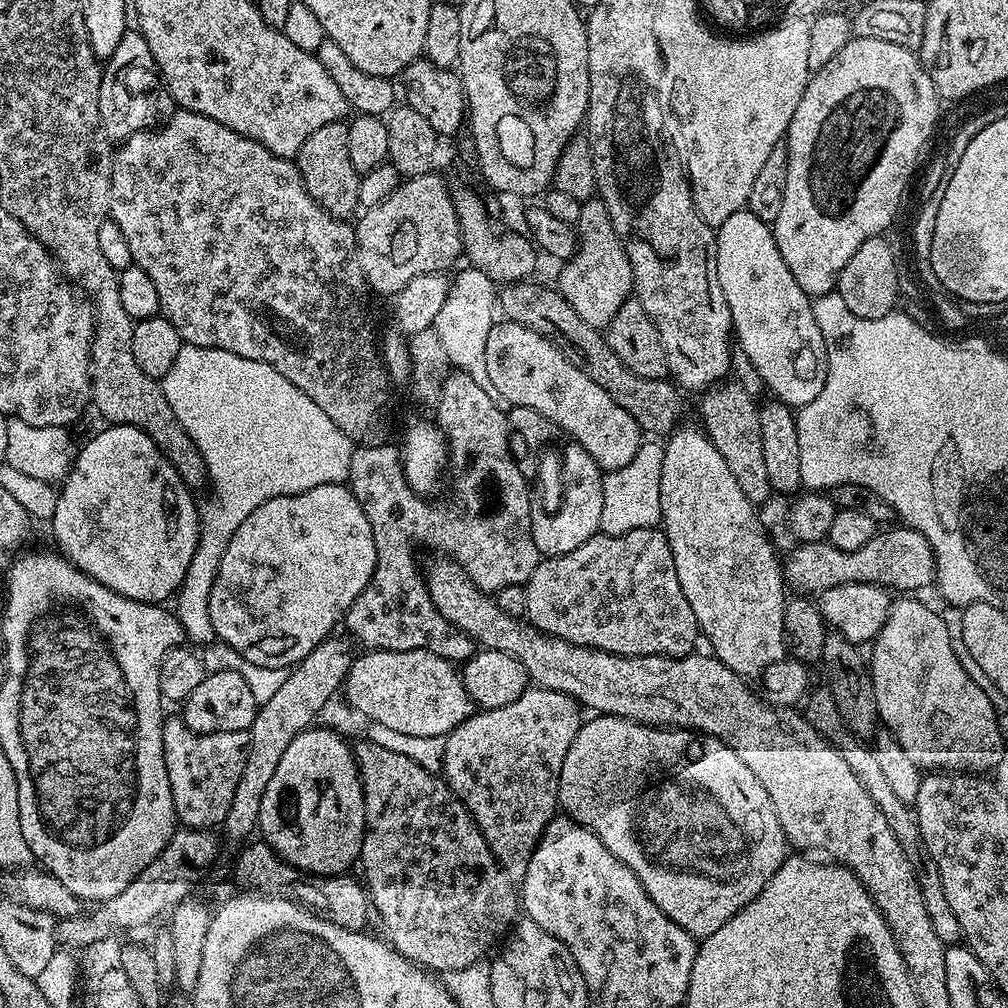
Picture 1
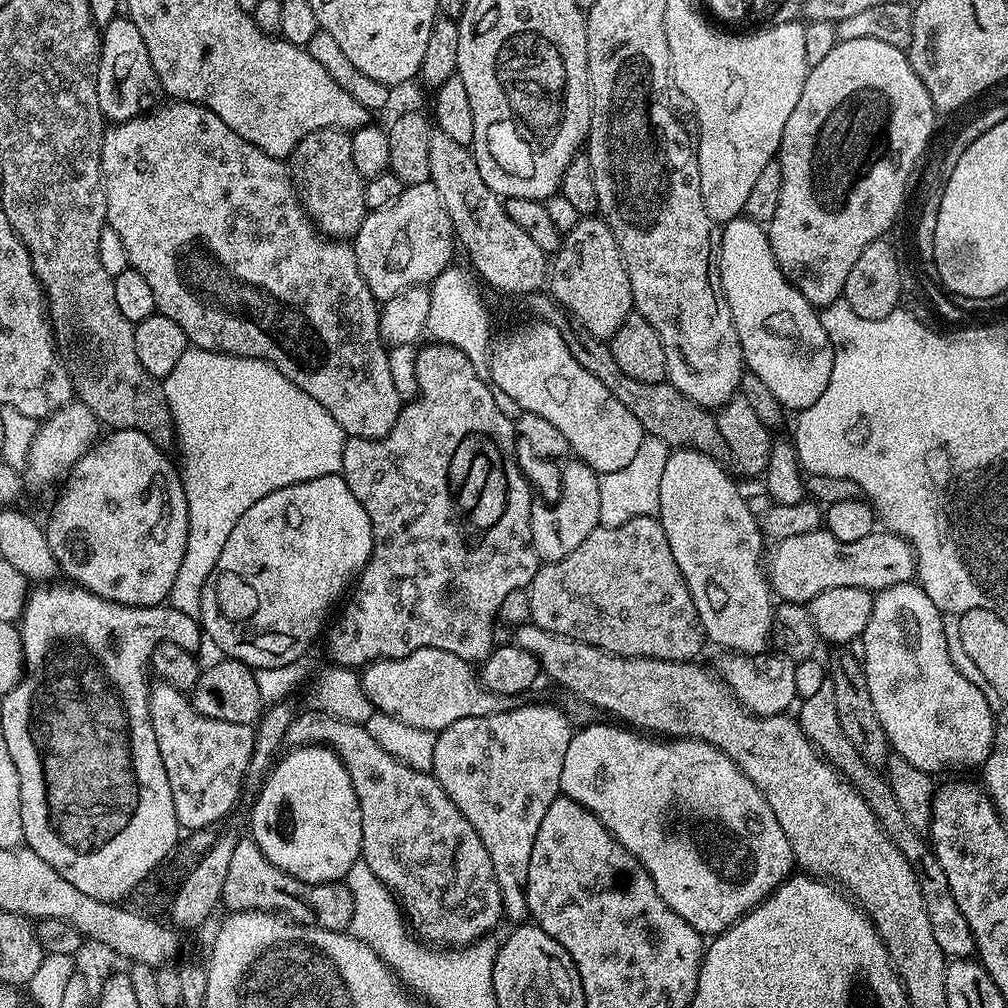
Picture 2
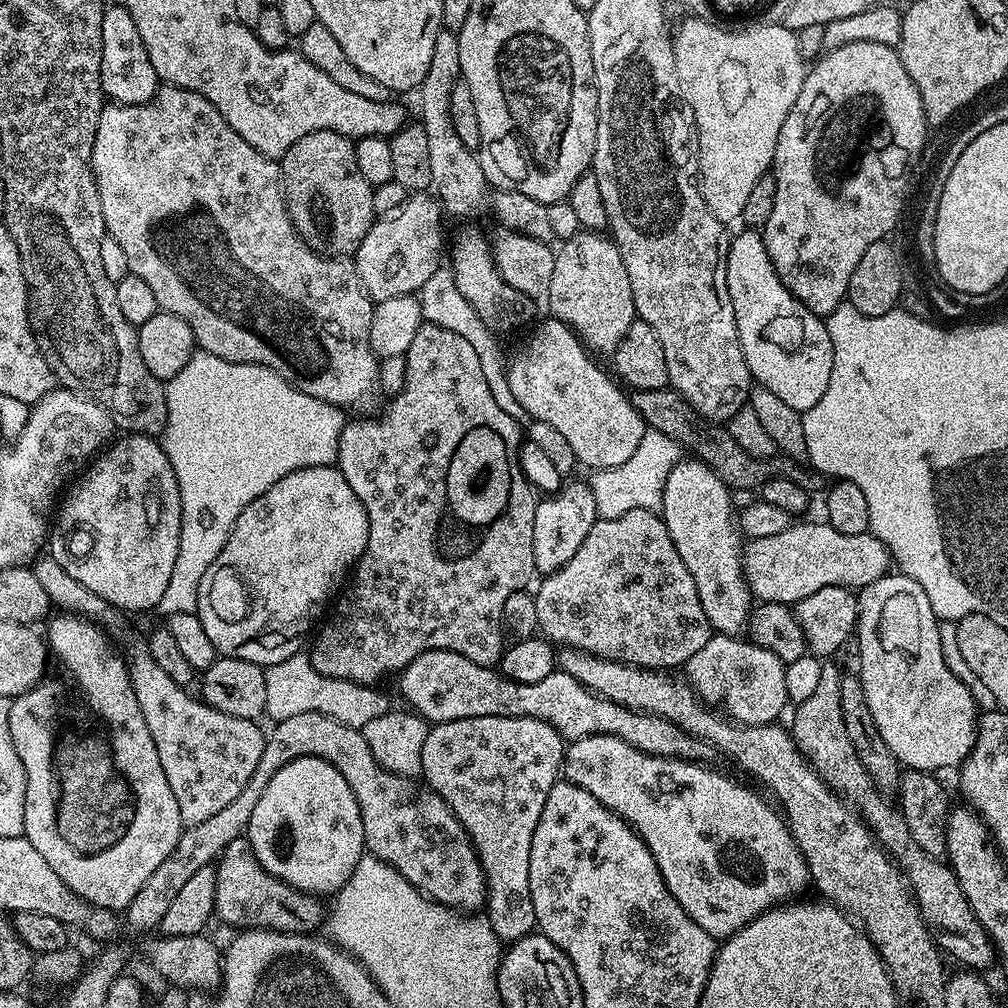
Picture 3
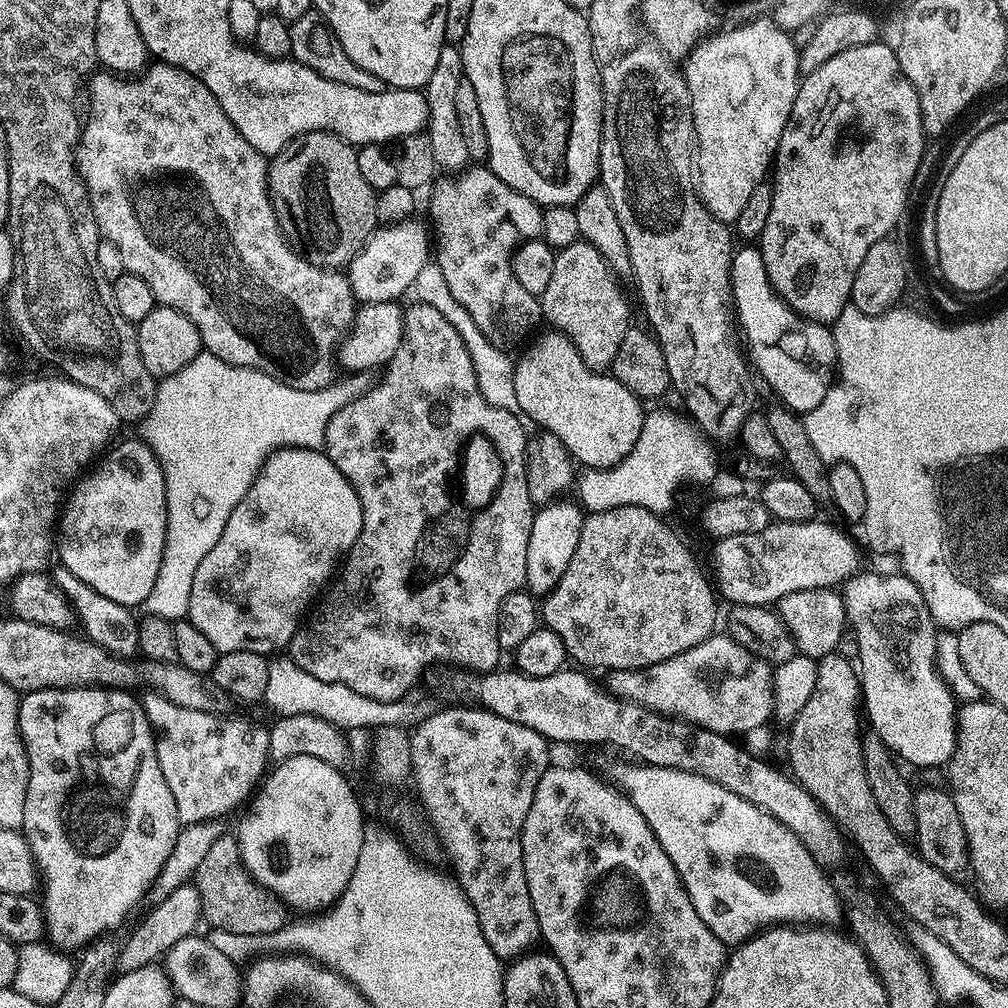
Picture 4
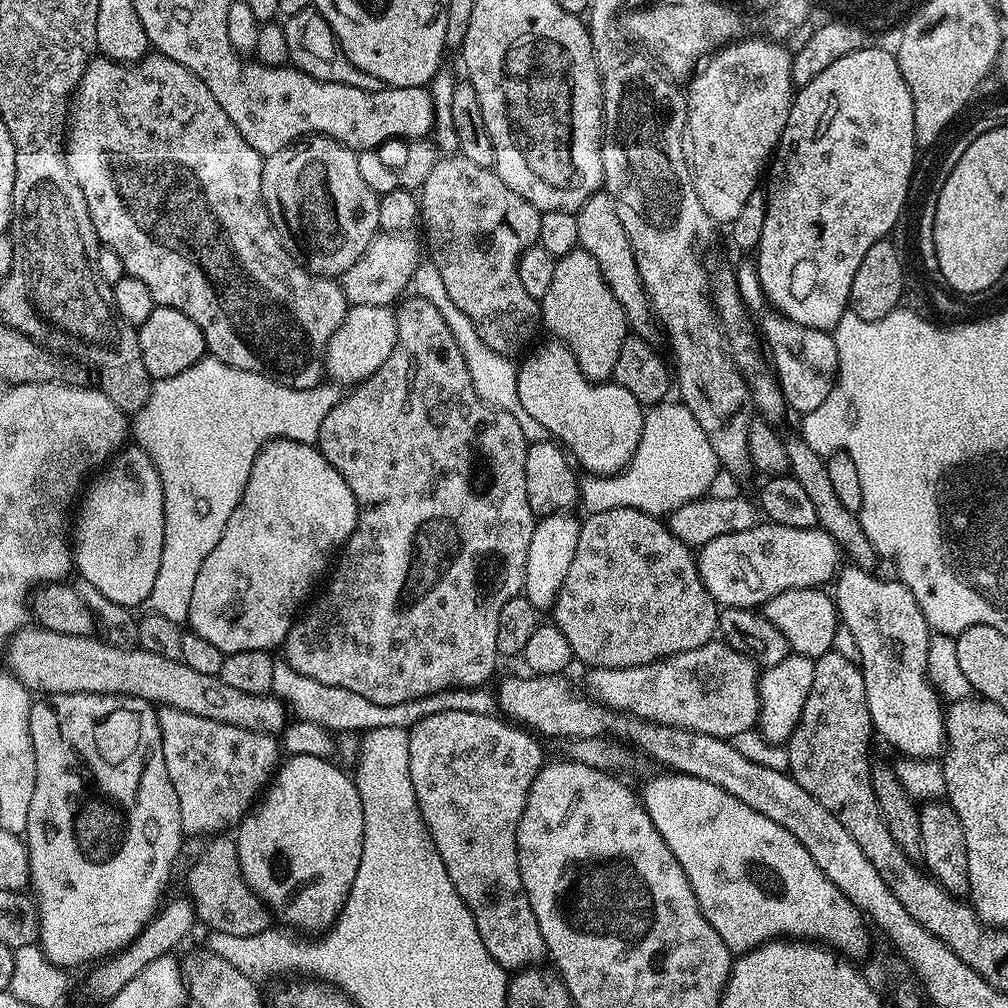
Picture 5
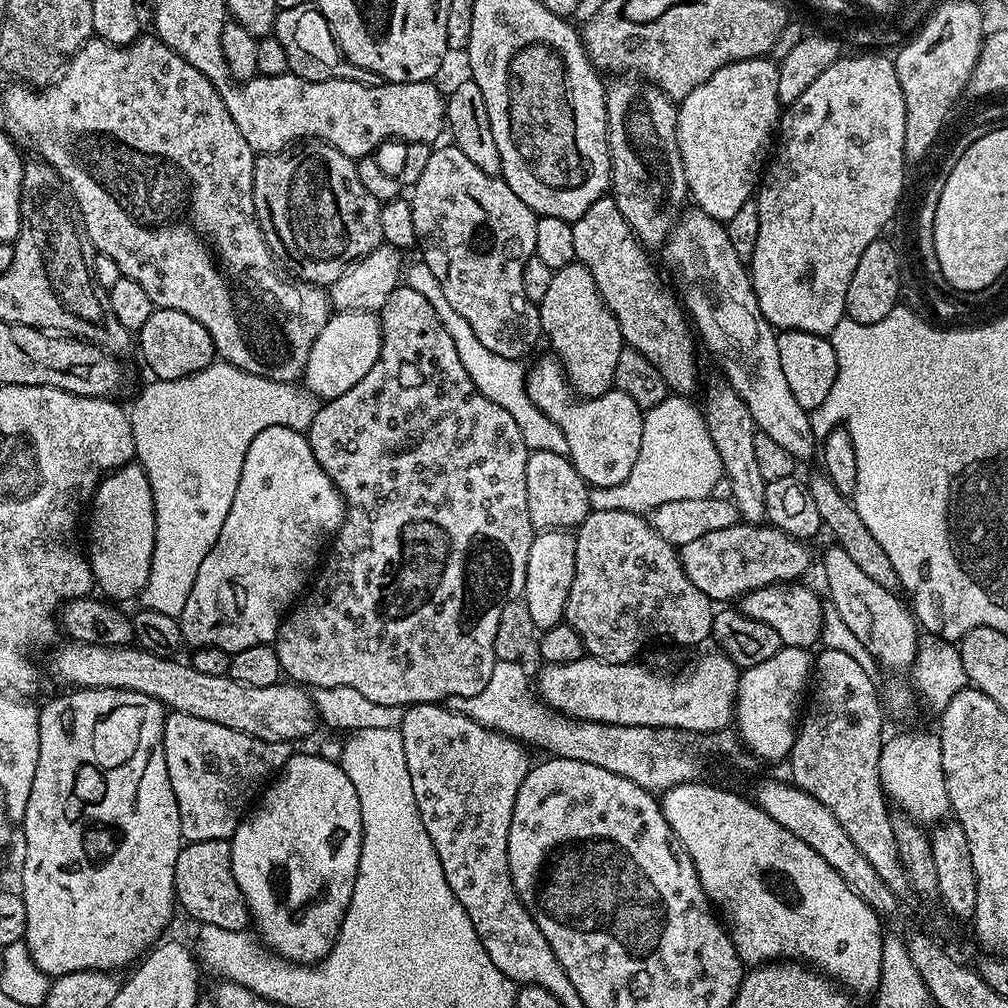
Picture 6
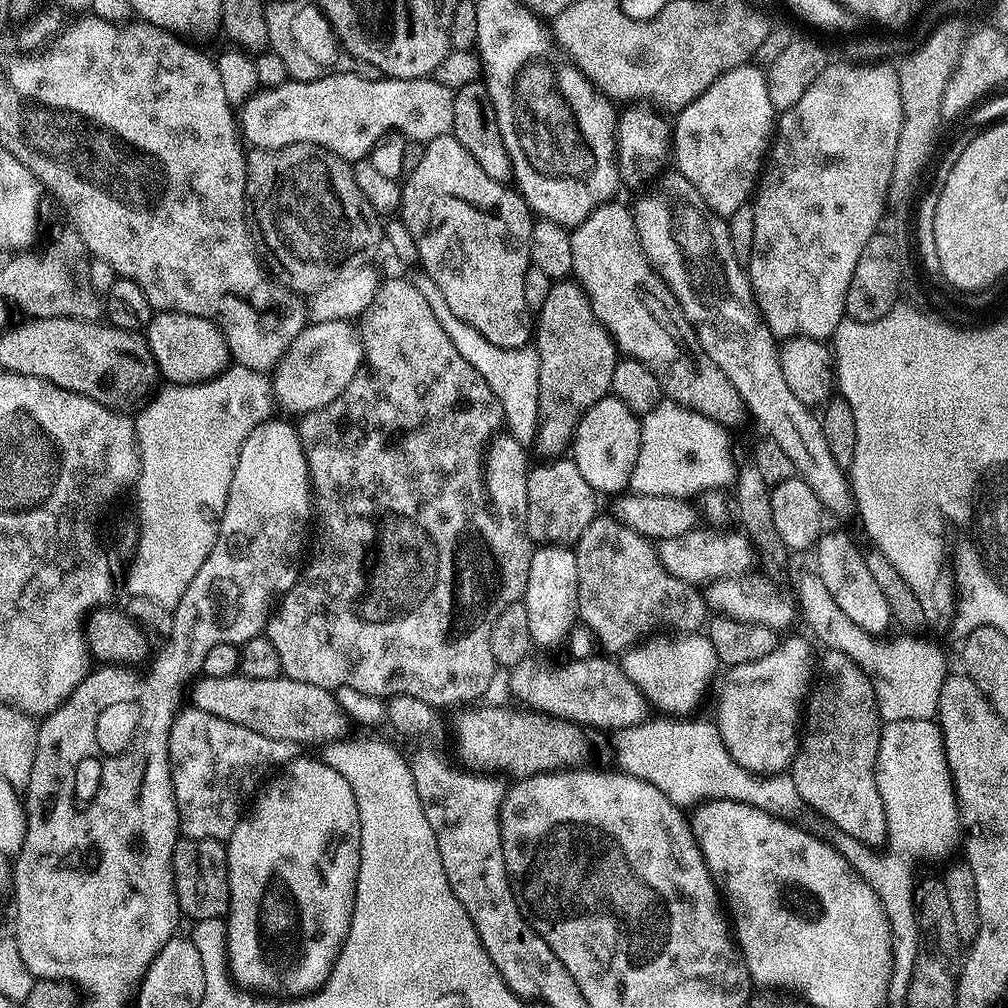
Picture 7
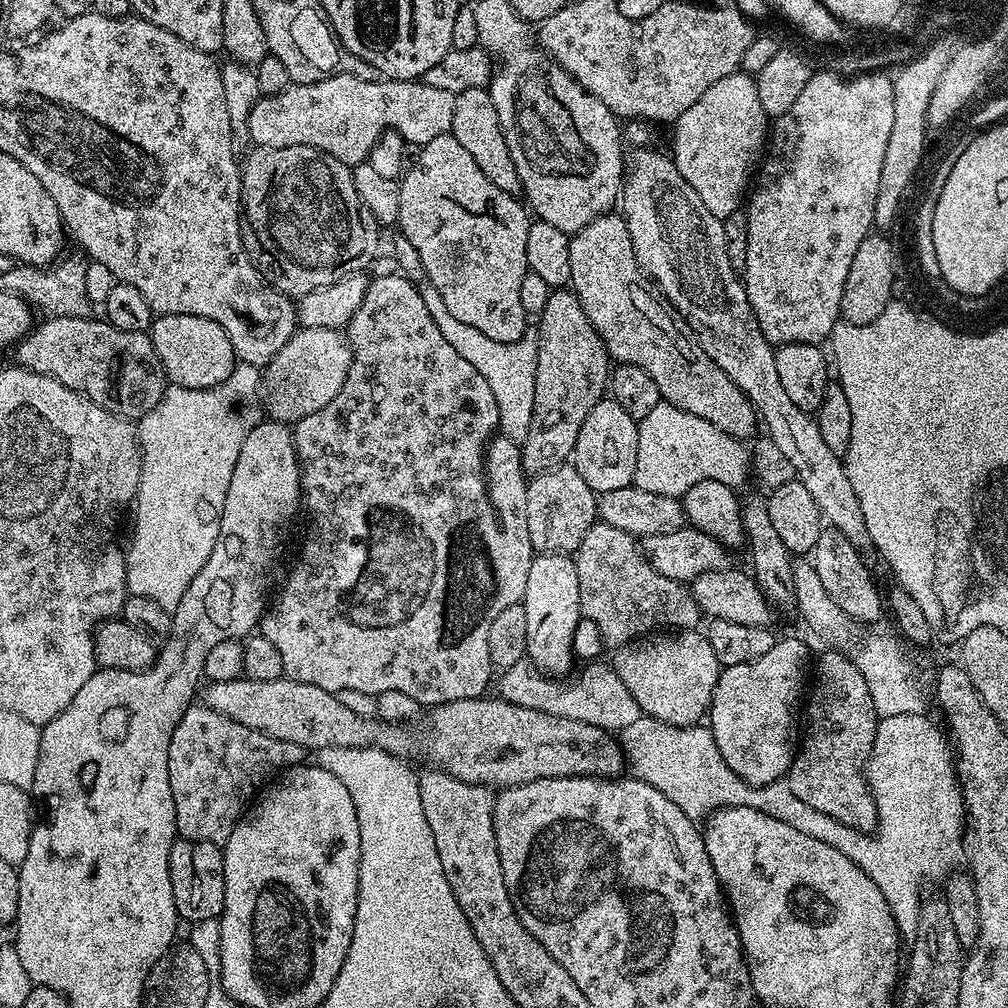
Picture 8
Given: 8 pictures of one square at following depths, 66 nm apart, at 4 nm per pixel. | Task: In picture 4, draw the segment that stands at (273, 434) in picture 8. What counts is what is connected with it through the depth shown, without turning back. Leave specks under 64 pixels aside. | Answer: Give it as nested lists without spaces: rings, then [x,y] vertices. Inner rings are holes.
[[[315,448],[277,449],[264,461],[255,482],[250,486],[250,490],[230,514],[230,518],[226,522],[226,530],[222,530],[222,538],[218,538],[218,542],[214,542],[214,550],[210,550],[210,554],[206,554],[206,558],[202,558],[198,570],[194,570],[194,586],[190,590],[190,606],[188,607],[187,618],[177,620],[174,624],[183,667],[189,668],[191,672],[208,674],[211,673],[222,652],[250,650],[266,657],[283,653],[280,651],[283,648],[285,651],[291,645],[292,639],[297,632],[301,631],[302,621],[305,619],[304,611],[311,606],[312,599],[316,595],[319,597],[325,591],[326,585],[337,575],[338,565],[355,549],[363,525],[364,515],[362,514],[362,506],[360,505],[358,494],[352,489],[350,482],[345,476],[340,473],[338,466],[334,466],[334,462],[330,462],[328,455]]]

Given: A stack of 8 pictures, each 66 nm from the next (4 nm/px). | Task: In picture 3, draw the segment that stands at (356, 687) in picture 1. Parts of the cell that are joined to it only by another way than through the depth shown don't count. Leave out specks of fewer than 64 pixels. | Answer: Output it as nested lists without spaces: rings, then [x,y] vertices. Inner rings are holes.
[[[430,650],[399,673],[400,692],[417,716],[429,725],[454,722],[458,718],[538,718],[563,736],[565,741],[581,740],[587,736],[613,736],[630,742],[648,756],[661,756],[693,762],[711,761],[713,745],[682,730],[673,720],[652,712],[630,710],[618,702],[610,702],[591,692],[570,674],[553,670],[542,682],[514,682],[500,675],[495,667],[470,662],[462,654],[446,650]]]

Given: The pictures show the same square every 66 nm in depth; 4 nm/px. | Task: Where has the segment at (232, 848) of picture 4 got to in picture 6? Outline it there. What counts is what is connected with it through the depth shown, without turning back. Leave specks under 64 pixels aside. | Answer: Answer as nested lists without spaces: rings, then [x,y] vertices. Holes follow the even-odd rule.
[[[226,840],[185,843],[174,866],[176,902],[200,924],[222,926],[224,932],[243,932],[249,927],[248,903],[234,882],[232,845]]]

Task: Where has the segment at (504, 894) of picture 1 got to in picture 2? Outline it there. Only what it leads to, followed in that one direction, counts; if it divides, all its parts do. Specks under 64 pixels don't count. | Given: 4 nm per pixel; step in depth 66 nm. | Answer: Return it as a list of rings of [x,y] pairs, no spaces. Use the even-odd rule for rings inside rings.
[[[299,711],[293,717],[289,729],[286,730],[284,743],[289,749],[311,748],[313,746],[331,748],[332,753],[342,762],[342,766],[346,766],[346,774],[350,774],[354,794],[358,794],[358,810],[362,810],[362,846],[360,847],[362,862],[366,866],[370,866],[372,873],[392,891],[392,895],[396,897],[401,909],[406,913],[406,920],[411,931],[423,943],[429,946],[443,946],[448,950],[463,948],[465,944],[473,944],[476,940],[485,939],[491,933],[488,931],[499,920],[502,920],[504,907],[502,906],[502,894],[498,890],[498,878],[494,878],[494,862],[490,862],[490,854],[486,854],[486,846],[482,846],[482,838],[478,838],[478,830],[474,830],[474,826],[470,826],[470,822],[464,817],[462,810],[458,810],[458,806],[454,806],[454,802],[450,802],[446,790],[442,790],[442,786],[438,786],[438,782],[432,777],[431,771],[419,772],[404,764],[398,758],[392,757],[386,750],[382,750],[382,747],[378,746],[373,738],[370,738],[365,725],[347,723],[345,720],[339,720],[338,717],[325,712],[307,711],[302,713]]]

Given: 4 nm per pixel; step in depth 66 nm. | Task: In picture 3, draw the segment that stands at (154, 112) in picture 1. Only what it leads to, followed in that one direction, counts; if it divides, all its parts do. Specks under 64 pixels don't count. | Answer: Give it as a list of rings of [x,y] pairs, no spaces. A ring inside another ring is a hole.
[[[123,3],[105,7],[102,18],[102,54],[100,55],[100,87],[103,95],[108,96],[120,106],[147,104],[158,91],[158,77],[148,57],[142,34],[130,18],[130,10]]]

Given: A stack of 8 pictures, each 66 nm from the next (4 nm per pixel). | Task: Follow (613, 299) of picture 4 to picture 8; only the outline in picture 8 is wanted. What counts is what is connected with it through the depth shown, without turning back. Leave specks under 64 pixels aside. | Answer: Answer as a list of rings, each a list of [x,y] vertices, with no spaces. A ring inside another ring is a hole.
[[[567,287],[552,291],[538,324],[540,333],[534,336],[534,410],[528,437],[520,448],[520,461],[529,477],[557,468],[571,457],[586,414],[590,414],[599,400],[605,399],[610,388],[610,357],[604,340],[594,330],[575,292]]]

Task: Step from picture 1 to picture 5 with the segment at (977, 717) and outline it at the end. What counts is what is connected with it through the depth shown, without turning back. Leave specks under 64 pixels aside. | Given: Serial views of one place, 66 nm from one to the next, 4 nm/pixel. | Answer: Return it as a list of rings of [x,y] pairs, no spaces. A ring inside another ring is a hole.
[[[855,566],[841,567],[835,577],[836,611],[843,627],[856,634],[862,671],[866,682],[866,700],[877,737],[893,744],[905,757],[930,760],[939,757],[946,747],[944,735],[945,705],[928,678],[928,642],[930,629],[914,594],[899,579],[879,580],[871,571]]]

